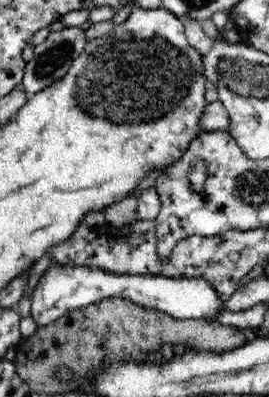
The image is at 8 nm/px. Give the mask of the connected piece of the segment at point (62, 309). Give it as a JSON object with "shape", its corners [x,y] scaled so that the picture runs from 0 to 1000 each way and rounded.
{"shape":[[[186,668],[138,705],[115,743],[115,798],[141,821],[167,821],[219,798],[320,773],[387,751],[480,753],[554,781],[580,781],[654,806],[736,804],[833,786],[829,763],[803,751],[766,708],[743,703],[628,703],[572,693],[491,693],[401,683],[338,668]]]}

